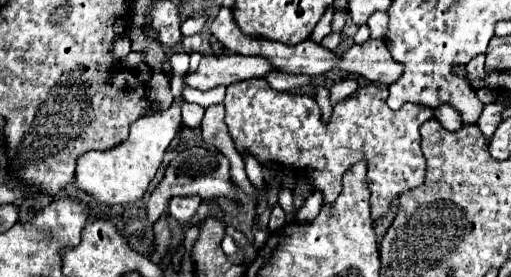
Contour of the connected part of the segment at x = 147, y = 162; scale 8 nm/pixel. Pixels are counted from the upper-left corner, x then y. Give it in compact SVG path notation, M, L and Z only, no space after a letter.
M184 96L174 100L172 106L164 112L136 120L130 126L128 140L124 142L124 146L116 146L106 152L82 154L76 162L76 186L106 206L140 200L150 180L154 178L166 148L182 128L182 104L184 104Z

